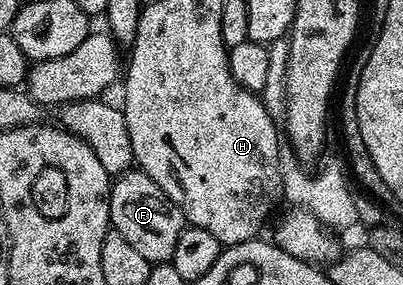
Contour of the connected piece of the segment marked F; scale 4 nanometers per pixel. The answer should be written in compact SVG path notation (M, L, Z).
M128 170L112 181L109 190L109 223L112 231L123 234L138 254L147 258L149 265L172 261L175 242L187 226L179 206L163 194L163 190L149 175L140 170Z

